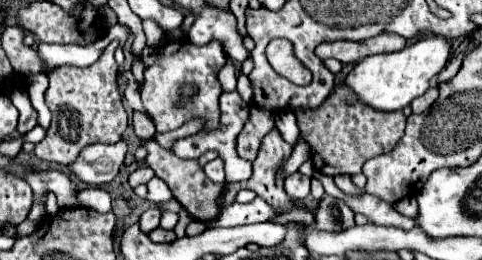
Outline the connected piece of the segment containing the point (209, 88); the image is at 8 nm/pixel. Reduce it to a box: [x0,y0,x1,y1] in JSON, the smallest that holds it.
[142,41,226,133]

